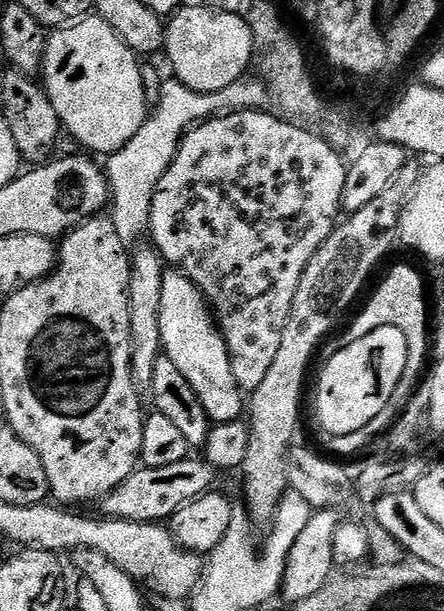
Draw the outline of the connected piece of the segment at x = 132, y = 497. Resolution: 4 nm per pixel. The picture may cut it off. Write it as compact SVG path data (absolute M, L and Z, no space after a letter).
M187 457L176 465L164 465L160 469L139 466L112 493L101 499L101 514L107 519L132 521L133 523L165 524L184 505L198 499L215 486L216 472L205 458Z

